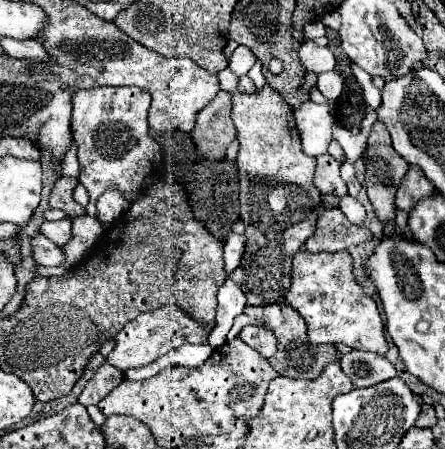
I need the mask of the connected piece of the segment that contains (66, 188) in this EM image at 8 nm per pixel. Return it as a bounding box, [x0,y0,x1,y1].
[49,176,85,216]

